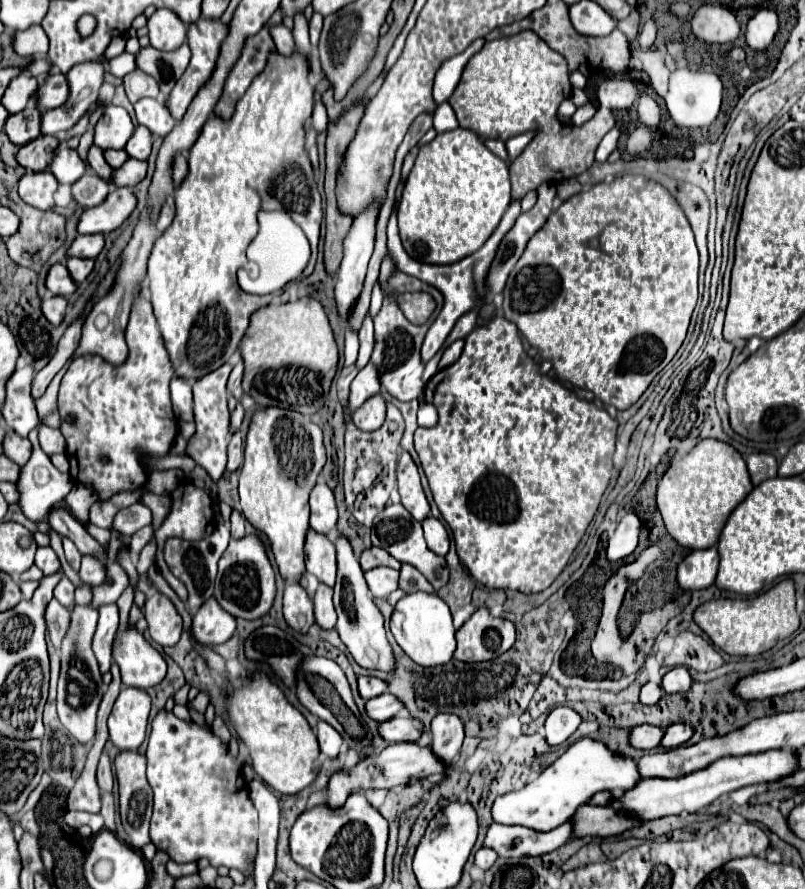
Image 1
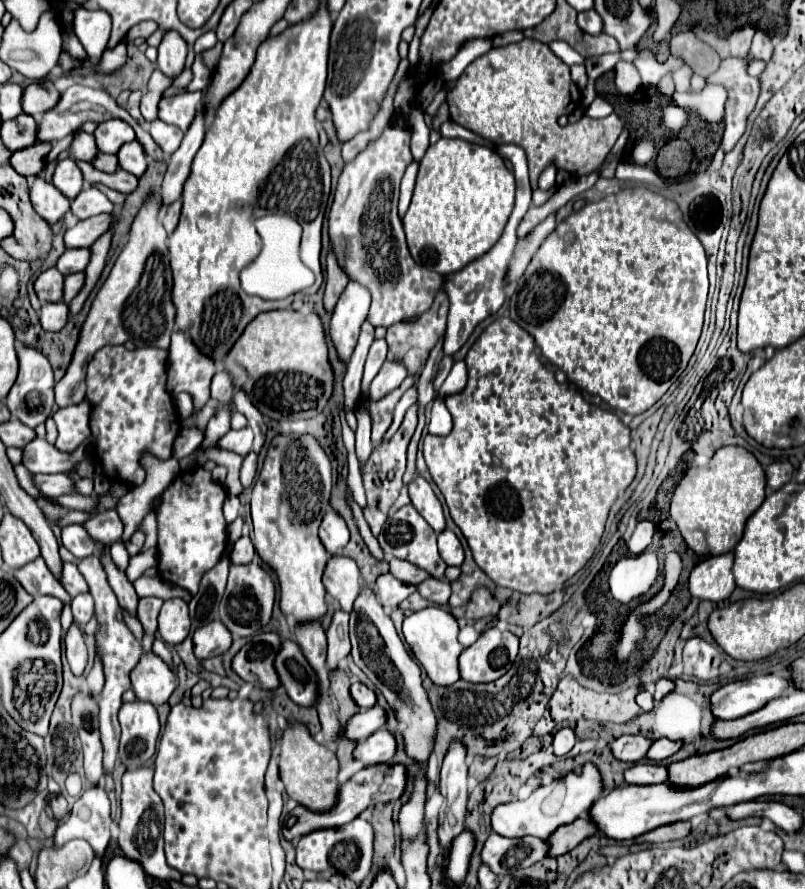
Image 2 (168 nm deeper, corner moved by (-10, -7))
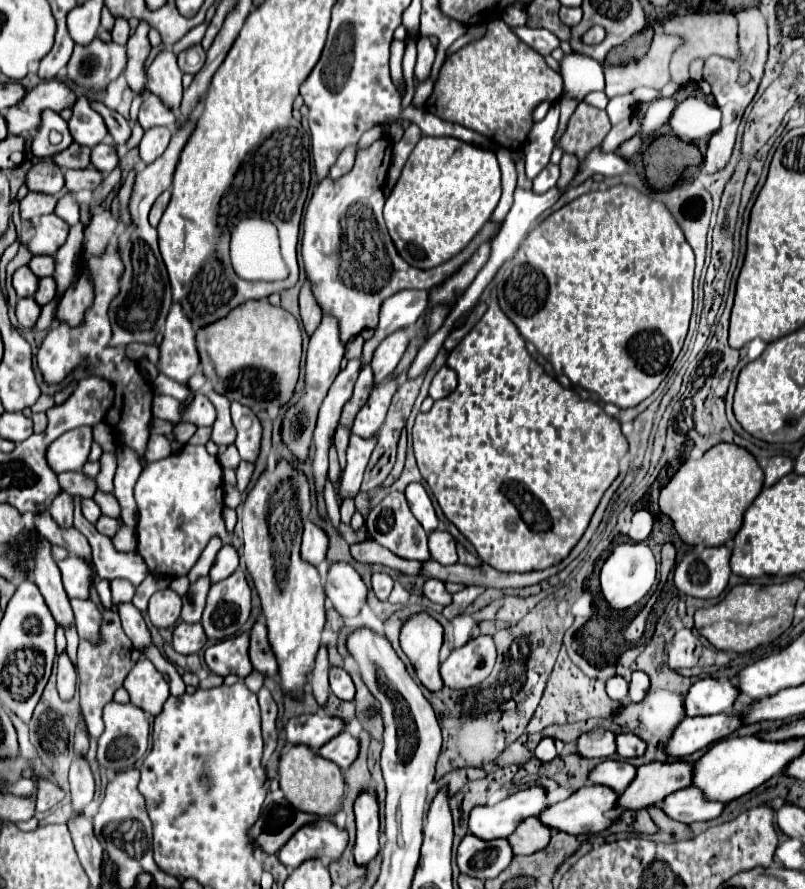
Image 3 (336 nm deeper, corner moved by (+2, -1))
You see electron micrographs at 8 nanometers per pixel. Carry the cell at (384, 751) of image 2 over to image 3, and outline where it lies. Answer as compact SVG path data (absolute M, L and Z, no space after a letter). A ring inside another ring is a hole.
M344 730L318 750L322 758L336 762L340 768L352 766L352 762L358 758L358 752L360 752L360 740L354 738L348 730Z

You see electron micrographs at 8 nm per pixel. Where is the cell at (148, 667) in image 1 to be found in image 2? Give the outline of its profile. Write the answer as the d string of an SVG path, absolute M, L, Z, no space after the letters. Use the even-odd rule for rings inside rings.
M144 654L140 664L132 670L132 690L138 700L154 706L166 704L176 690L174 672L156 654Z

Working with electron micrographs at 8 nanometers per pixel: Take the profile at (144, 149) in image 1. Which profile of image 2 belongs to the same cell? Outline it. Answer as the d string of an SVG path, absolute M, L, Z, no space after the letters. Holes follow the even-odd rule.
M128 142L128 144L120 146L116 156L118 156L118 166L122 170L134 174L136 178L140 178L146 172L146 156L138 142Z

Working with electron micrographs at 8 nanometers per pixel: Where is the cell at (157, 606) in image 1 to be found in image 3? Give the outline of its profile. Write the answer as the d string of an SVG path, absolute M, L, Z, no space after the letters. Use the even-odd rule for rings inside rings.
M168 588L160 590L150 598L150 606L148 606L150 622L158 630L170 628L170 626L174 626L178 622L180 608L182 608L182 602L180 602L180 596L176 592L172 592Z

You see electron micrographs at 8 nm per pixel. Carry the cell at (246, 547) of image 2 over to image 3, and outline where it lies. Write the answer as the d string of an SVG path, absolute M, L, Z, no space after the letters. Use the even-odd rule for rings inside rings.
M224 544L222 550L216 554L216 560L214 560L214 566L210 570L210 580L212 582L218 582L222 578L228 578L236 568L238 568L238 552L232 544Z

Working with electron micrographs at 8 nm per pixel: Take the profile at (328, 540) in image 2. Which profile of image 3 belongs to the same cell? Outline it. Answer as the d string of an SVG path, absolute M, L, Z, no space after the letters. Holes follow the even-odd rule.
M312 520L304 524L304 538L302 538L302 558L310 564L318 566L328 552L328 534L316 526Z

